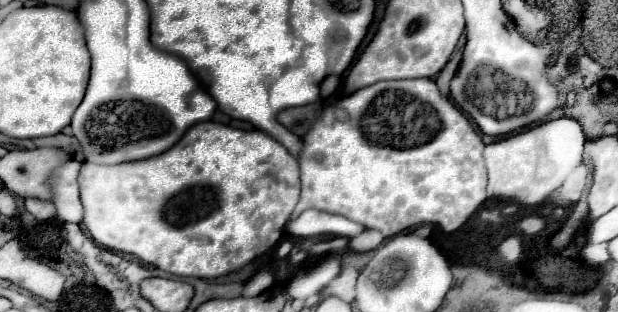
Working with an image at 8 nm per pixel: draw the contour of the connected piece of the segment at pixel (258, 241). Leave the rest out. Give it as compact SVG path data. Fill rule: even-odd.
M214 121L192 125L172 149L156 157L120 165L96 165L84 161L78 183L80 201L84 205L82 223L98 245L112 251L132 253L142 263L154 265L172 275L200 279L228 275L270 251L280 241L284 225L288 223L300 197L298 161L284 145L264 131L242 131ZM172 197L188 197L186 217L190 221L178 223L164 215Z

